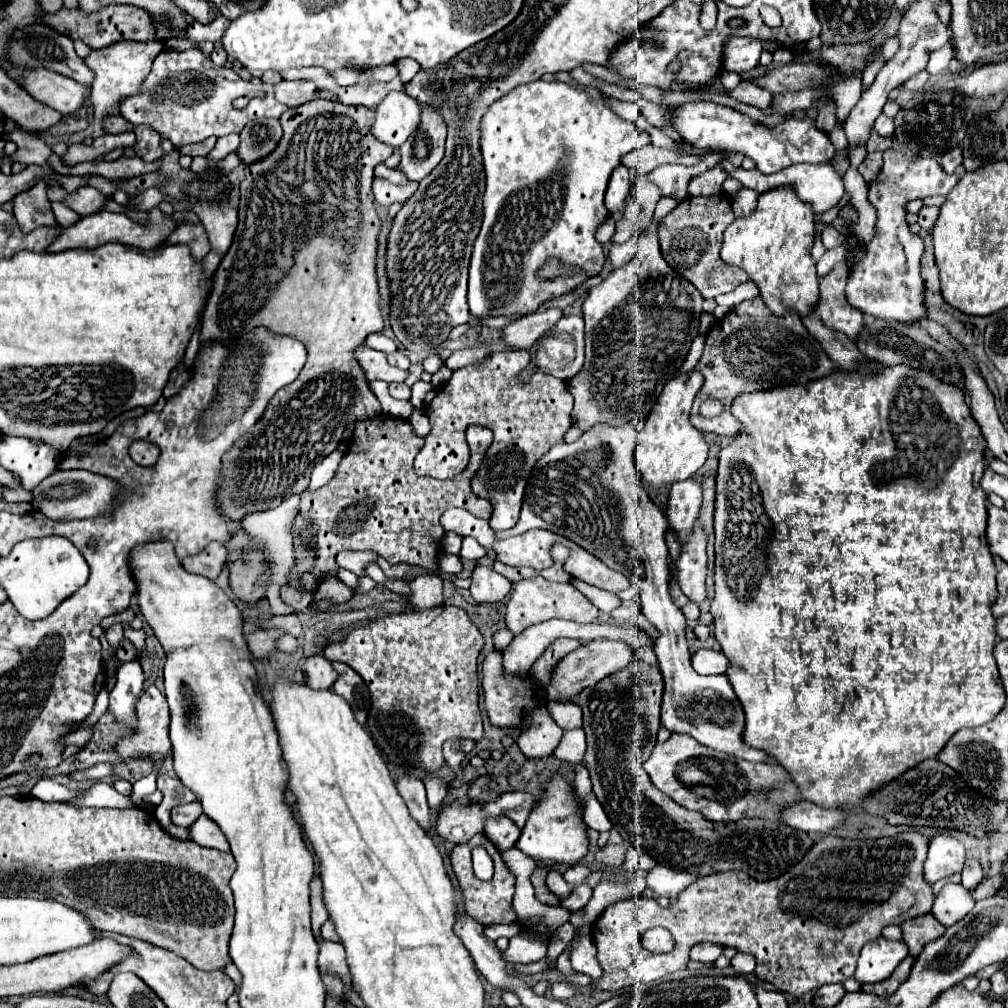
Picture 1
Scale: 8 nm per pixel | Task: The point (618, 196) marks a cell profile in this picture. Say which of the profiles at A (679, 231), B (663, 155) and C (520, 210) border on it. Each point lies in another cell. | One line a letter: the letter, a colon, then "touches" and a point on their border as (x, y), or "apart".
A: apart
B: touches (628, 169)
C: touches (607, 187)

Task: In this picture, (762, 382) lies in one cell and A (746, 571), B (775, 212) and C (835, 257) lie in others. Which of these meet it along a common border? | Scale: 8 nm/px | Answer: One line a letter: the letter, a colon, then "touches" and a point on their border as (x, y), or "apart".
A: touches (767, 389)
B: touches (776, 314)
C: apart

